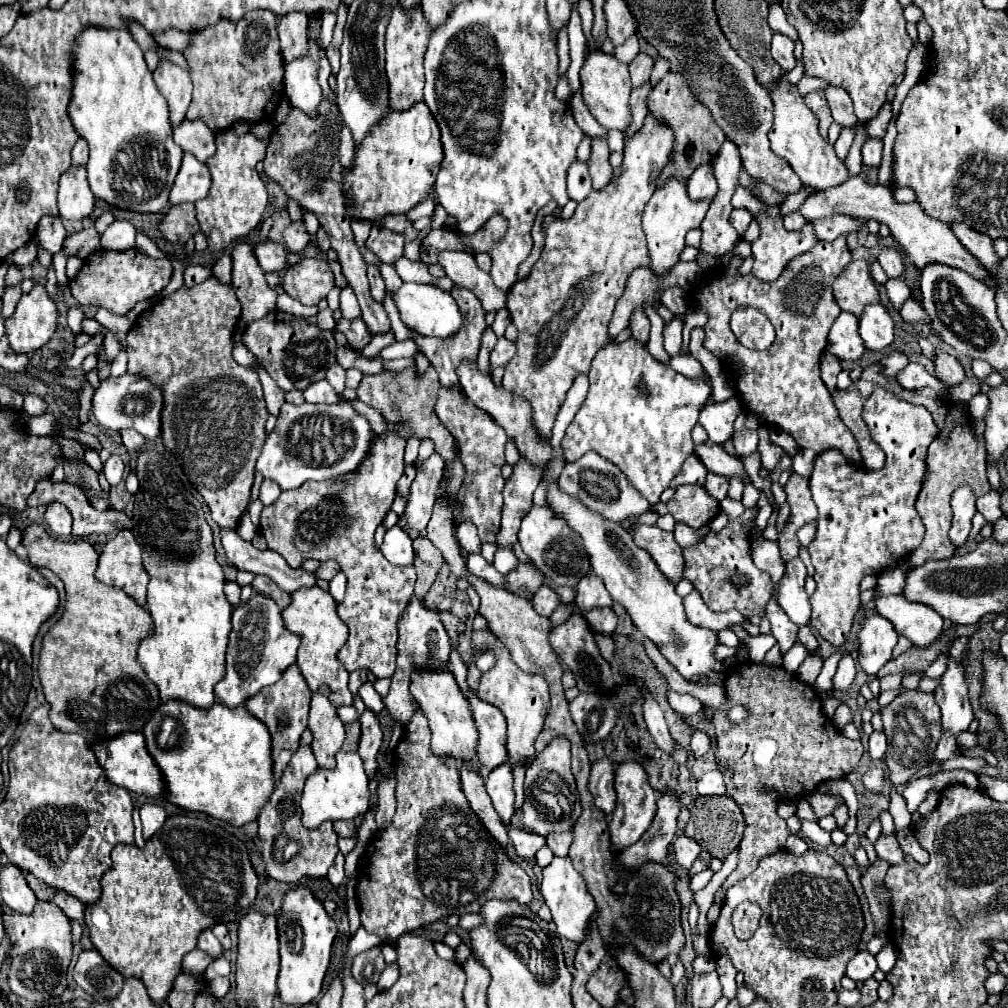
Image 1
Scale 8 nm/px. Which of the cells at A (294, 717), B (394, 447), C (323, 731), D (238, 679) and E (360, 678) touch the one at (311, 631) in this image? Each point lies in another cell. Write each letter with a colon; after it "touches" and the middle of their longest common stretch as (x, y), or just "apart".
A: touches (304, 677)
B: touches (345, 641)
C: touches (329, 695)
D: touches (293, 632)
E: touches (349, 685)

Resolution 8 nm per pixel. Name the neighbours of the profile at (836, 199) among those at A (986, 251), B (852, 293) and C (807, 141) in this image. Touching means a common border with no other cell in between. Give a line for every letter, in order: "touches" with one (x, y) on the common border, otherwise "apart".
A: touches (968, 250)
B: apart
C: touches (834, 186)

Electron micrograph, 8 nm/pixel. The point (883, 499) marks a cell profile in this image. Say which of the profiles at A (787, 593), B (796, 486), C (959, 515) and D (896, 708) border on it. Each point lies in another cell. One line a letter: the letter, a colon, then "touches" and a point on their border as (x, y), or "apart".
A: touches (811, 610)
B: touches (812, 498)
C: apart
D: apart

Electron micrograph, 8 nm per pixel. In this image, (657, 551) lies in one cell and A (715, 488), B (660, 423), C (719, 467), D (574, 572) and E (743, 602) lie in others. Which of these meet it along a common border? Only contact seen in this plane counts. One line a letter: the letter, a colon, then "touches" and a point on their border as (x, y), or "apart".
A: apart
B: apart
C: apart
D: apart
E: touches (683, 563)

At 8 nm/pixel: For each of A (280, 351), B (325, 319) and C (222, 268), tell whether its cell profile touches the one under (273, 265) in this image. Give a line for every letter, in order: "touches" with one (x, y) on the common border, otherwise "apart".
A: apart
B: apart
C: apart

